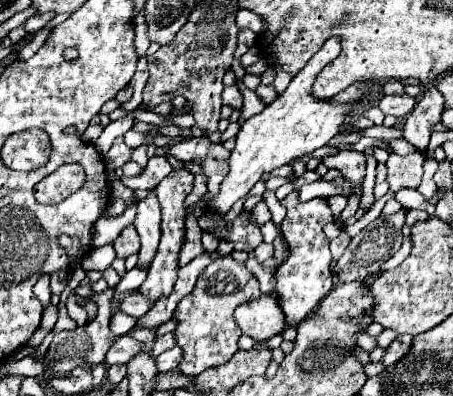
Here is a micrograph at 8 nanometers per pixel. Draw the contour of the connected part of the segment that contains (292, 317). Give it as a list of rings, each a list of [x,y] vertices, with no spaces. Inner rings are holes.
[[[292,191],[282,205],[286,207],[286,217],[280,225],[282,239],[288,245],[288,257],[286,261],[276,269],[276,291],[278,291],[278,303],[286,315],[286,323],[290,327],[296,327],[304,317],[312,313],[314,307],[330,293],[334,275],[332,275],[332,257],[328,249],[328,239],[322,231],[326,223],[334,221],[332,209],[324,197],[316,197],[310,201],[300,201],[298,191]]]

